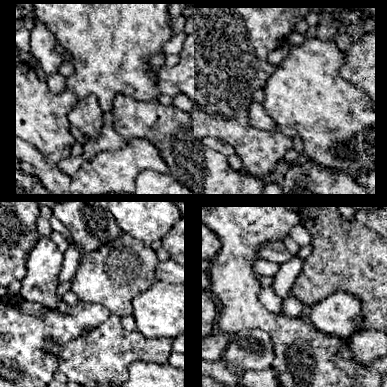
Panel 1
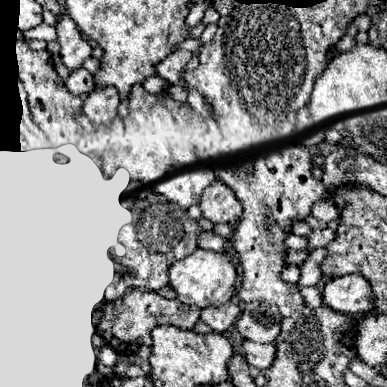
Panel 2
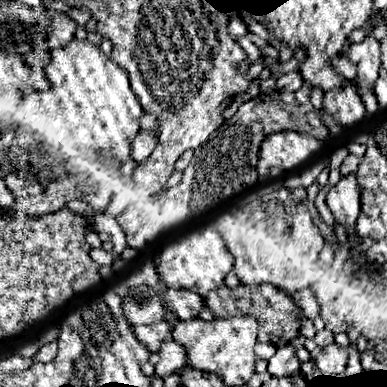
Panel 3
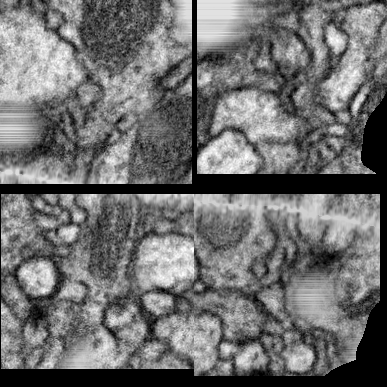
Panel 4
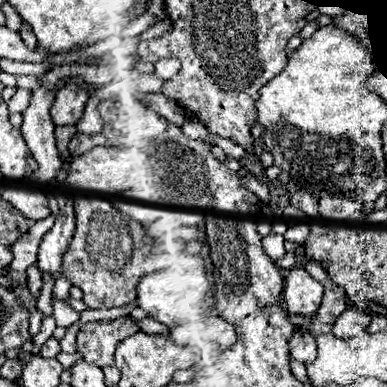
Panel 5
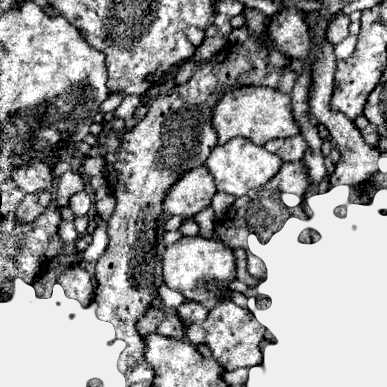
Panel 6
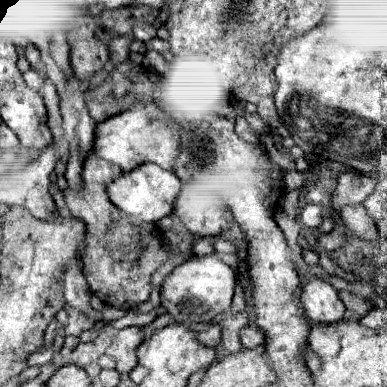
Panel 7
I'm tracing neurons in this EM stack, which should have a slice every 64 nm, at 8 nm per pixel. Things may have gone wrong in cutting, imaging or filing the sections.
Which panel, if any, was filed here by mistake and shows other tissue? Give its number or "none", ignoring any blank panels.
none

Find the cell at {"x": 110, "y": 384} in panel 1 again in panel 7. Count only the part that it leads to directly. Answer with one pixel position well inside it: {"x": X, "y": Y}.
{"x": 124, "y": 345}

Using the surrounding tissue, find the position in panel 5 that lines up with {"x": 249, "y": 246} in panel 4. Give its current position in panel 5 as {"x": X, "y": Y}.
{"x": 86, "y": 268}

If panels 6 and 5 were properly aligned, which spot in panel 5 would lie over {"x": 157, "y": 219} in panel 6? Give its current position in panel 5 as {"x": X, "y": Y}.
{"x": 215, "y": 225}

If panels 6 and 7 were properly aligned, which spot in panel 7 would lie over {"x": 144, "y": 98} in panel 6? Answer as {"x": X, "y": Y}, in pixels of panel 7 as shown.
{"x": 238, "y": 116}

